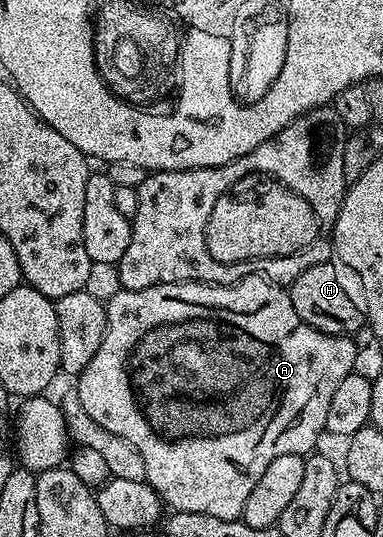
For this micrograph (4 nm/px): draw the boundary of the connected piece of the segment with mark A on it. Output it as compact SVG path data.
M262 275L247 277L244 281L233 282L232 285L178 281L176 285L154 285L141 291L120 288L118 292L105 301L105 339L101 339L101 347L97 347L97 355L93 355L89 367L85 367L85 371L77 377L81 407L85 407L89 419L93 419L97 427L105 427L105 431L113 431L113 435L121 435L121 439L137 447L141 459L145 459L146 482L158 491L164 506L176 513L214 515L216 519L230 521L242 518L249 491L257 487L257 479L265 475L265 467L269 467L273 459L294 453L307 455L318 446L315 444L318 443L319 436L324 436L325 415L329 415L329 403L333 403L333 391L337 391L341 379L353 372L354 340L338 333L322 333L320 329L305 323L293 307L290 292L284 286L274 285Z

